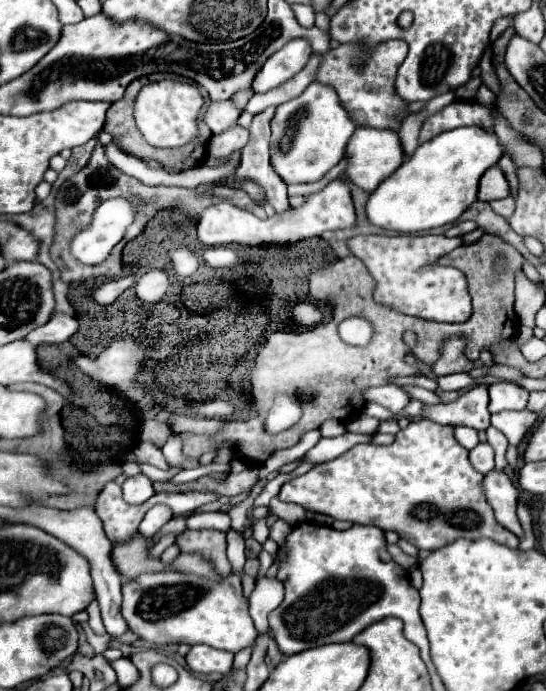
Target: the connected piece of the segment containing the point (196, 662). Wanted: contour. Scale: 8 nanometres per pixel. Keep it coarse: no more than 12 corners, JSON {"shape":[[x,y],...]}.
{"shape":[[205,644],[187,654],[197,674],[229,674],[233,654]]}

